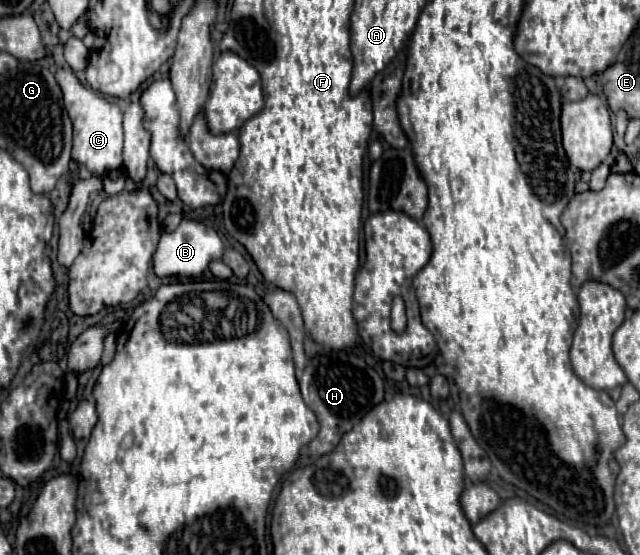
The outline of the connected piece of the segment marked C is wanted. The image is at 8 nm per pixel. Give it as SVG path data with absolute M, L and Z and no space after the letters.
M59 68L55 78L63 90L63 102L73 122L73 160L83 164L93 174L107 174L123 166L123 128L121 128L121 110L103 94L85 88L71 70Z

